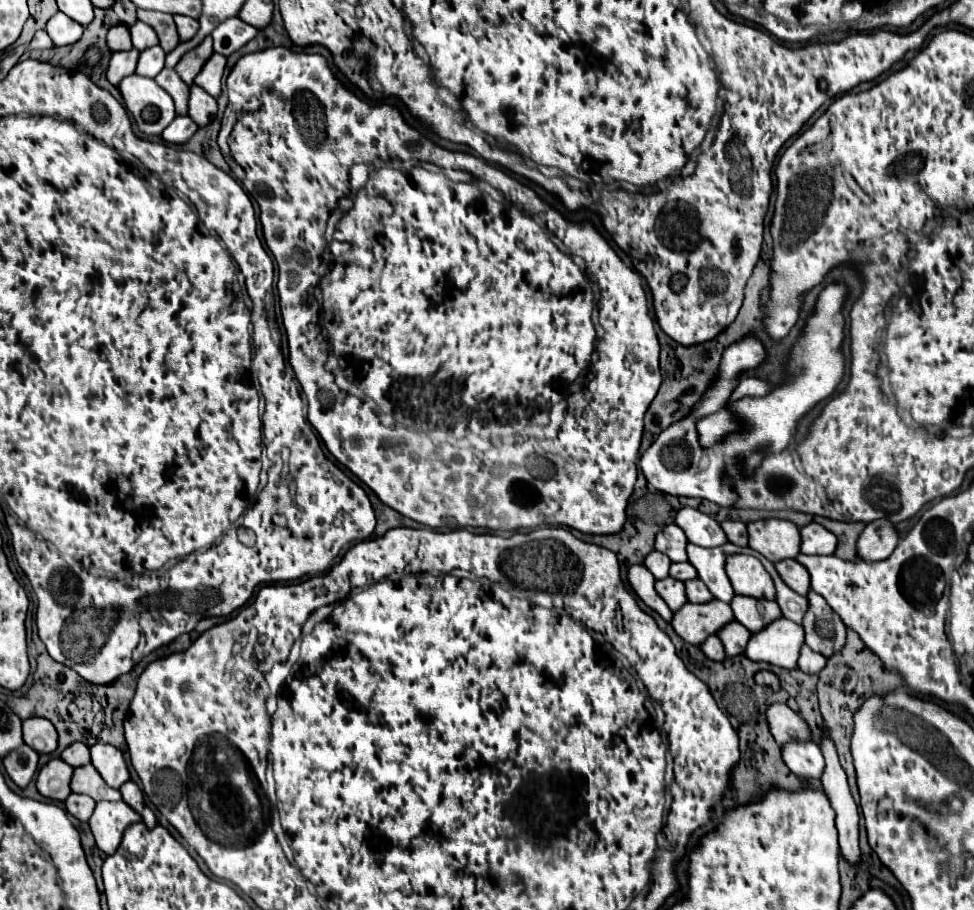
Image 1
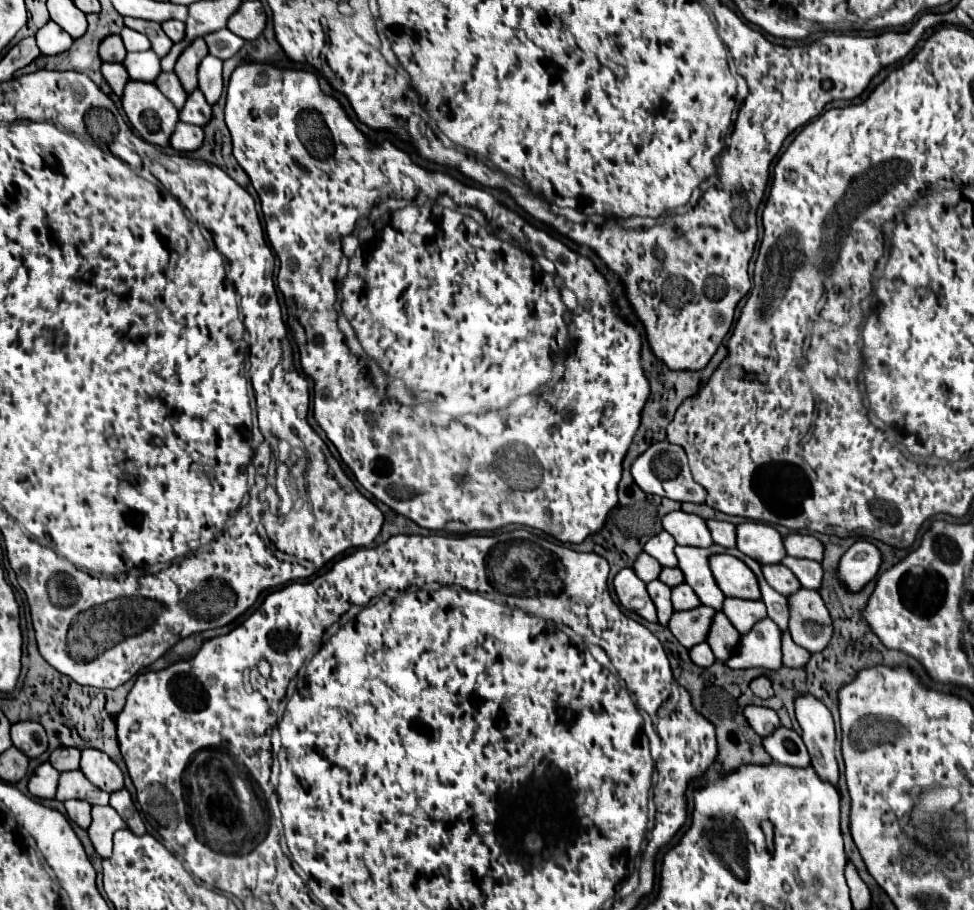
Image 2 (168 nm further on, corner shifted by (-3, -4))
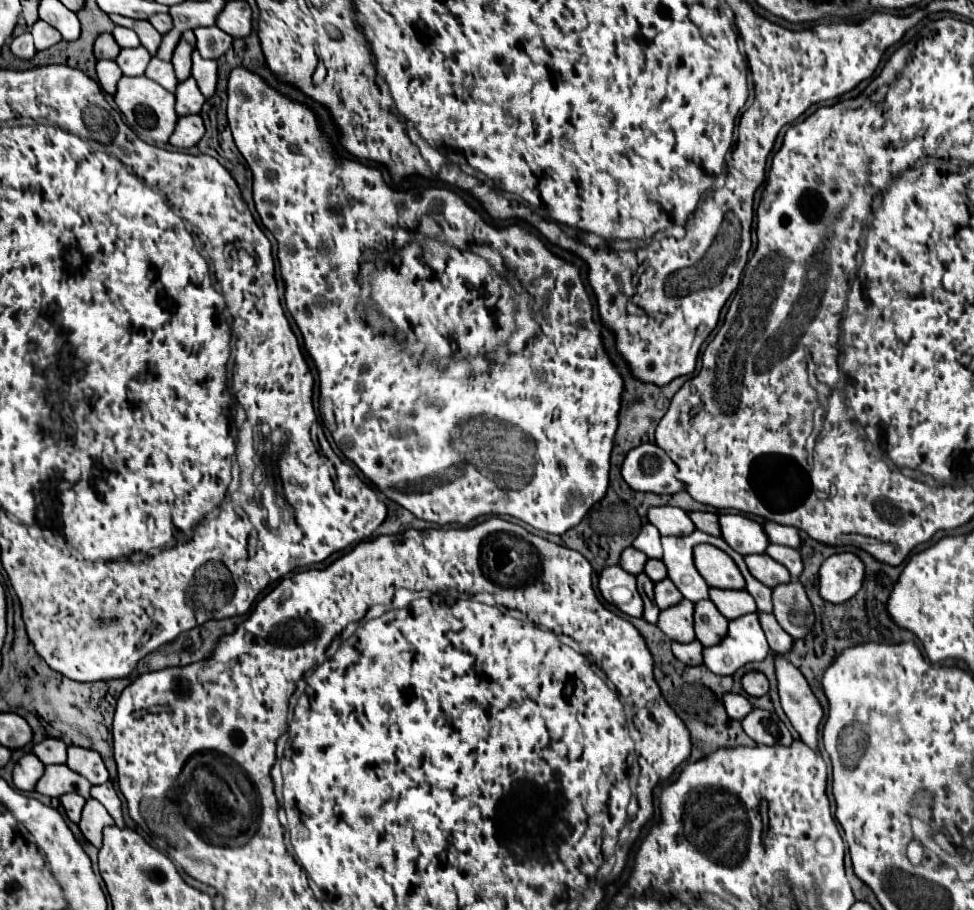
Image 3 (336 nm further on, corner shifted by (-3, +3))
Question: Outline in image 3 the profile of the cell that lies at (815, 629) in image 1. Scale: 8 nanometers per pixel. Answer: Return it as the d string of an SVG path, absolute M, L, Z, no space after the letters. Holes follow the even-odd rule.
M800 580L778 584L772 594L774 600L774 616L782 624L782 628L794 638L802 640L810 634L814 626L816 614L806 596L806 590Z

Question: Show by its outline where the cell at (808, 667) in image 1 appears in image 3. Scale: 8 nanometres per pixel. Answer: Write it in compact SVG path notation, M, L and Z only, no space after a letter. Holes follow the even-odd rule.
M760 614L760 624L766 632L772 652L780 656L788 656L794 640L788 636L788 632L782 632L782 626L778 624L778 620L774 620L774 614Z

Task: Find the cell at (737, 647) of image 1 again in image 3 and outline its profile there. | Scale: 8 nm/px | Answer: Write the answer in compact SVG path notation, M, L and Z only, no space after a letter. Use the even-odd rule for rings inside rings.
M702 600L696 604L694 622L696 622L696 626L694 626L696 638L704 646L720 644L726 634L726 628L728 628L728 620L718 612L718 608L714 608L714 604L710 600Z

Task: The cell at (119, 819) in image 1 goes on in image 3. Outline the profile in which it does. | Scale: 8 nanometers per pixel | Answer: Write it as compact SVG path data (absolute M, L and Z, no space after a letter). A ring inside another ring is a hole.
M90 798L84 806L82 812L82 820L80 820L80 830L86 836L86 840L90 844L94 844L96 848L102 846L102 830L104 826L114 824L114 818L106 812L106 808L102 808L102 804L98 804L94 798Z

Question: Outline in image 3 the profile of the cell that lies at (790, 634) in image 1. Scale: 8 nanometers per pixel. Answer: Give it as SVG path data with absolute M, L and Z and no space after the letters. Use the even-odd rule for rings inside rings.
M758 612L746 614L742 618L736 618L728 626L726 638L710 648L704 648L704 664L718 676L734 674L738 668L742 668L748 662L762 662L770 654L770 646L766 640L766 634L762 632L762 624L758 624Z

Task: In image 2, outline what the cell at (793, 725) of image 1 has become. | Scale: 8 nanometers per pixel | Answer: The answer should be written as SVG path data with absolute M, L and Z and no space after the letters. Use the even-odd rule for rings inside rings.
M746 705L742 709L742 715L746 719L746 723L762 737L762 735L770 735L770 731L774 731L774 727L780 727L780 719L772 709L760 707L760 705Z

